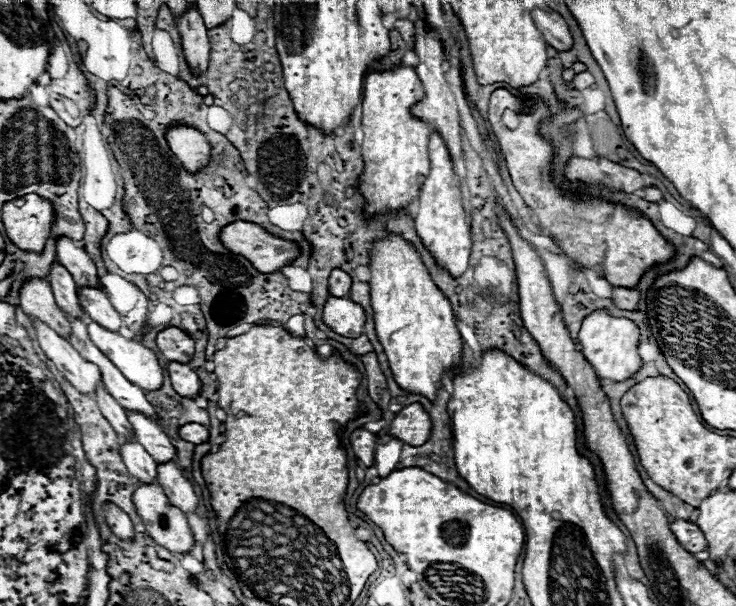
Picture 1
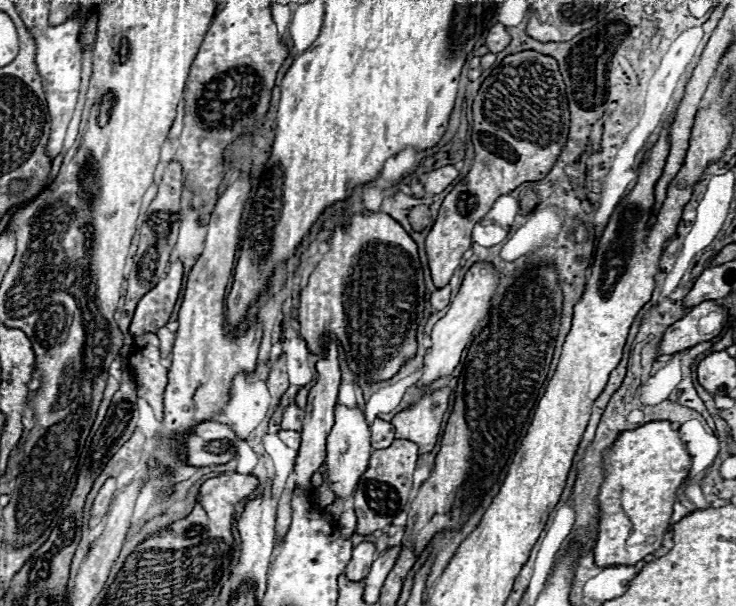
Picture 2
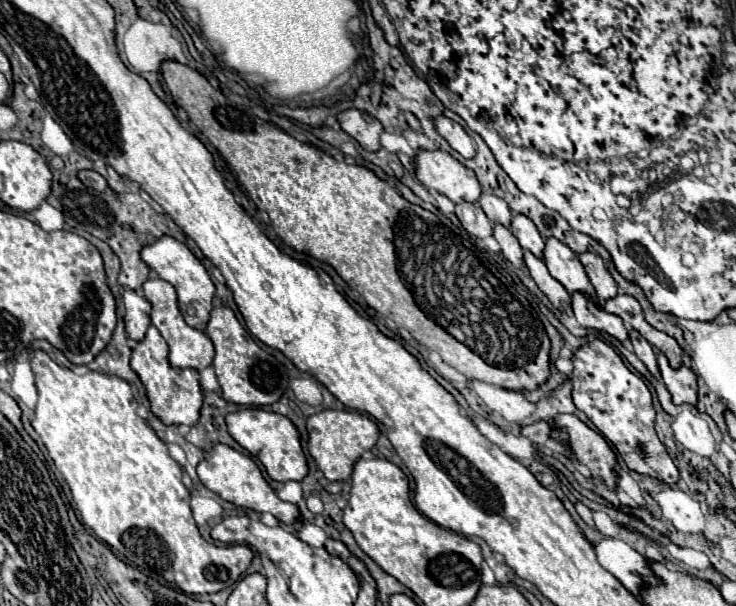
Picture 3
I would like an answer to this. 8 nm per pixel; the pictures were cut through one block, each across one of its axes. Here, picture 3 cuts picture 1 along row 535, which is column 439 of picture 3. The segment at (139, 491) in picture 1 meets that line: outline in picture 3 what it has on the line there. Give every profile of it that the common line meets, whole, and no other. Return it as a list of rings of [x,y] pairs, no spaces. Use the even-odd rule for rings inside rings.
[[[418,150],[416,158],[412,158],[414,162],[414,172],[416,178],[430,190],[436,190],[444,196],[448,196],[454,204],[460,204],[464,200],[468,202],[478,202],[480,198],[480,184],[474,176],[474,172],[470,168],[466,168],[462,162],[458,162],[450,152],[444,150]]]

